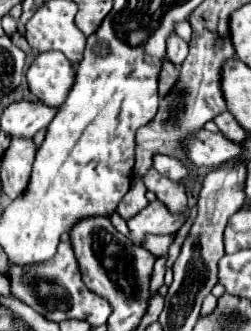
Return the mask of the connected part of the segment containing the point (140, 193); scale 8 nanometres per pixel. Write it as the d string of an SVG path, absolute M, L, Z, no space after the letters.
M136 178L136 180L132 182L130 190L126 192L126 196L122 198L122 202L118 204L116 214L120 214L120 218L128 222L134 214L138 214L138 212L148 204L148 200L146 200L144 194L146 194L144 182L142 182L142 178Z

